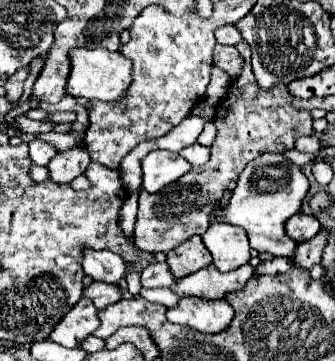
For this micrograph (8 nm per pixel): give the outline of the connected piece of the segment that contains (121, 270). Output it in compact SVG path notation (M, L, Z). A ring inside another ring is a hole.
M84 251L84 261L82 261L84 273L90 275L94 281L104 281L104 283L118 283L124 273L126 273L126 261L112 251Z

